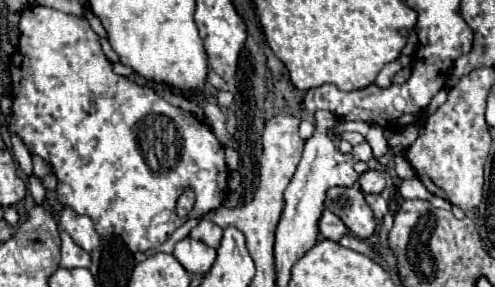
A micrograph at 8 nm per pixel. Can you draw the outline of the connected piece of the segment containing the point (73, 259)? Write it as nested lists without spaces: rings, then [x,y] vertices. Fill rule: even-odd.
[[[61,231],[61,267],[91,267],[91,255],[83,251],[65,231]]]

